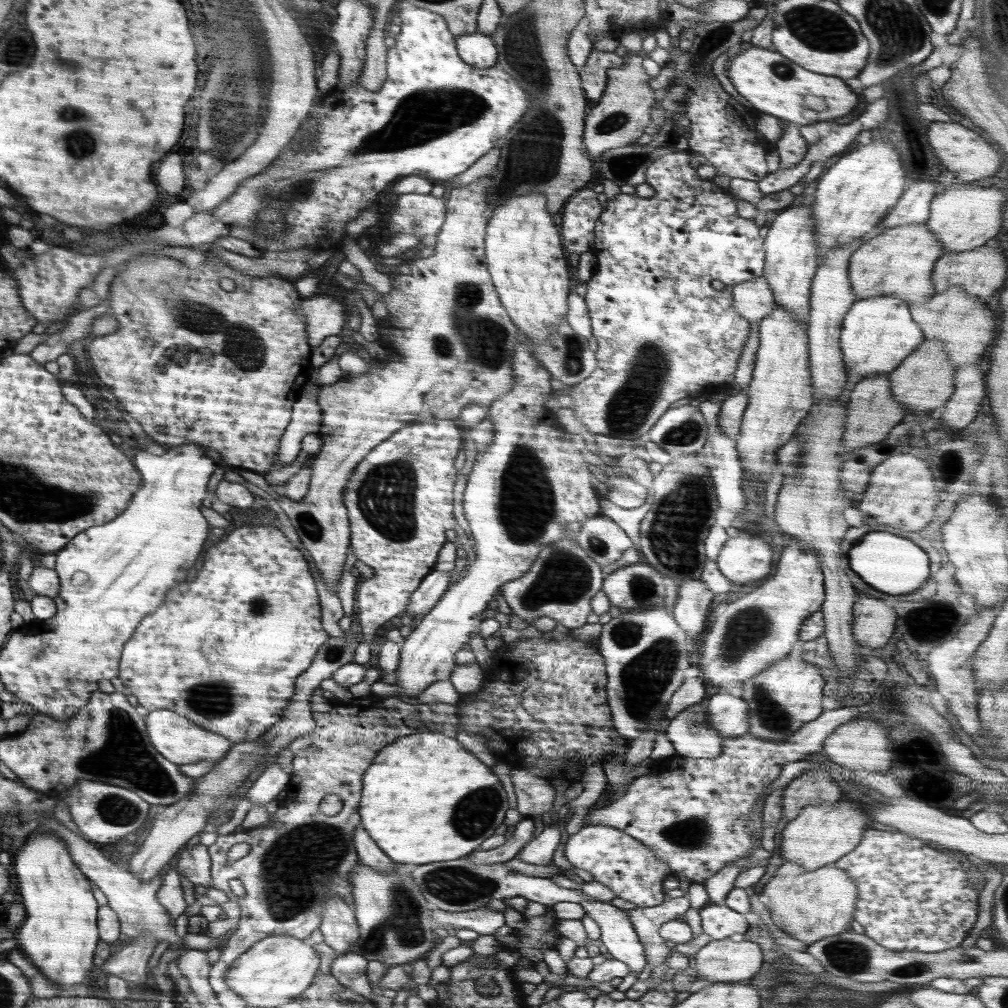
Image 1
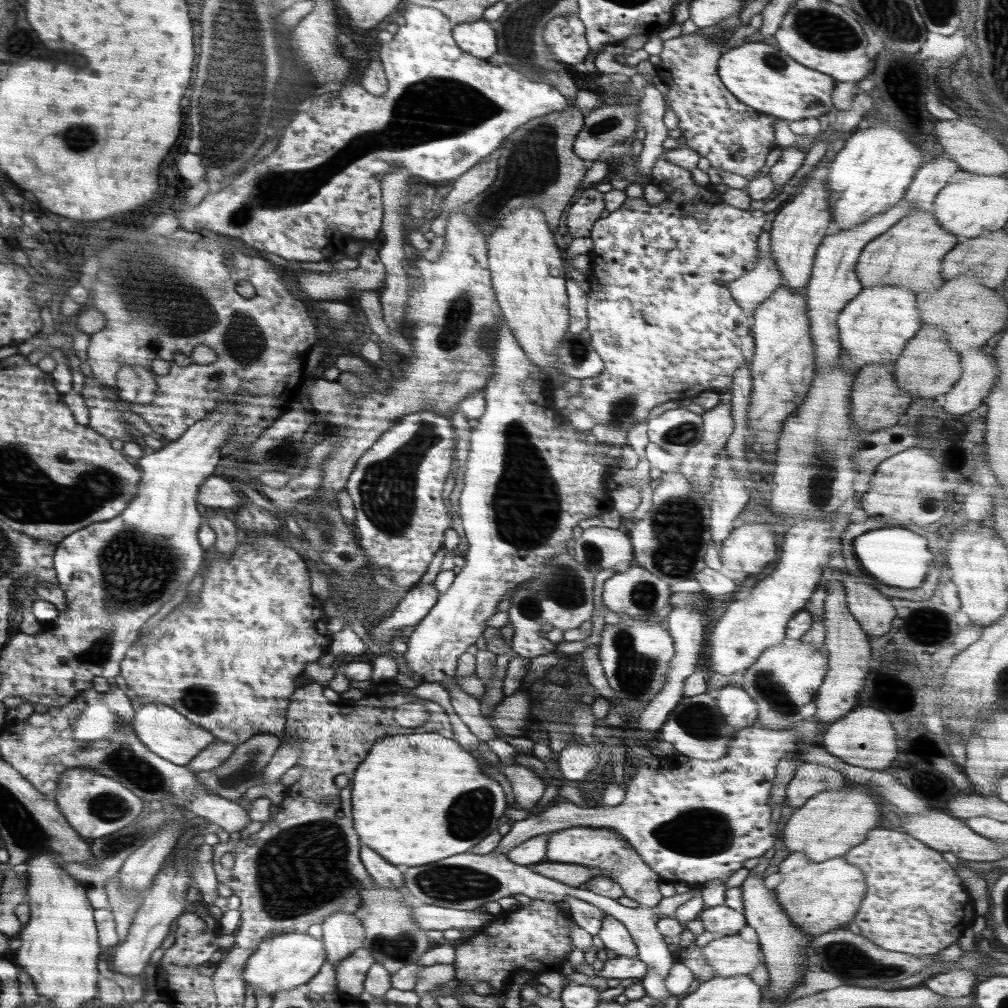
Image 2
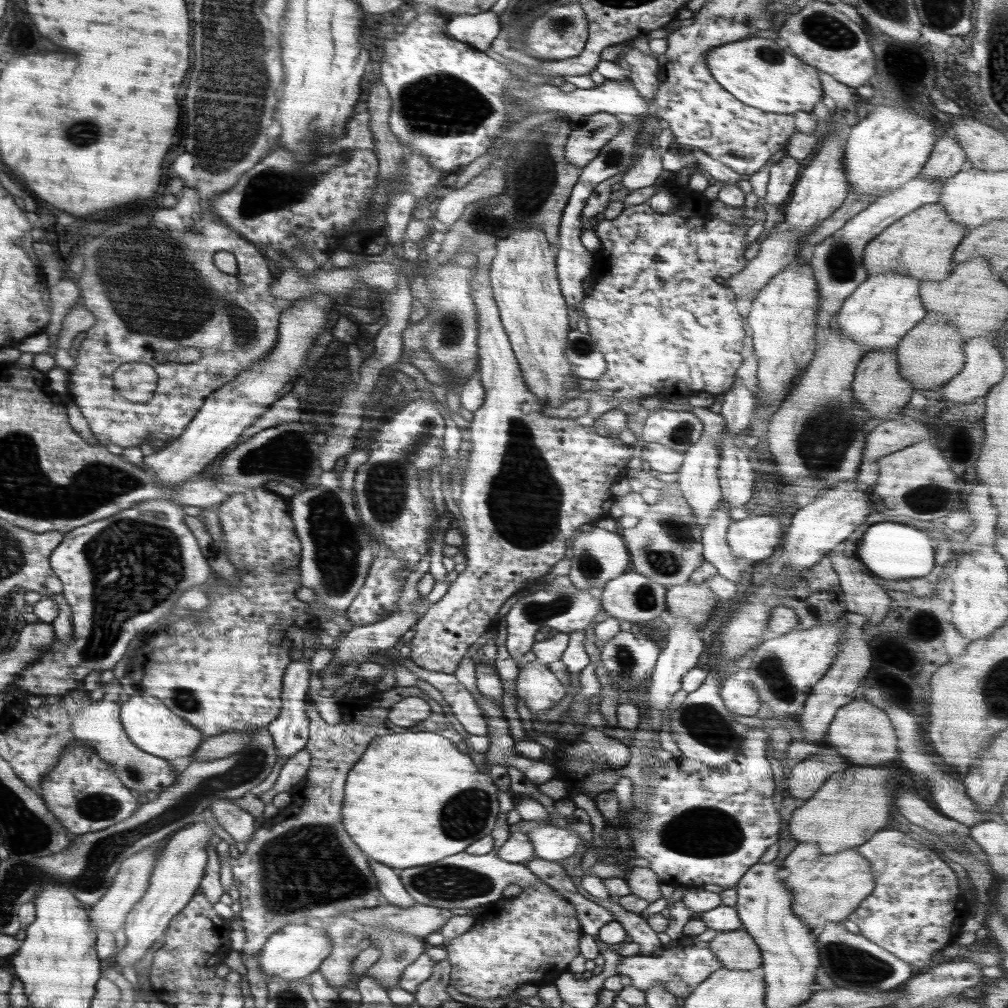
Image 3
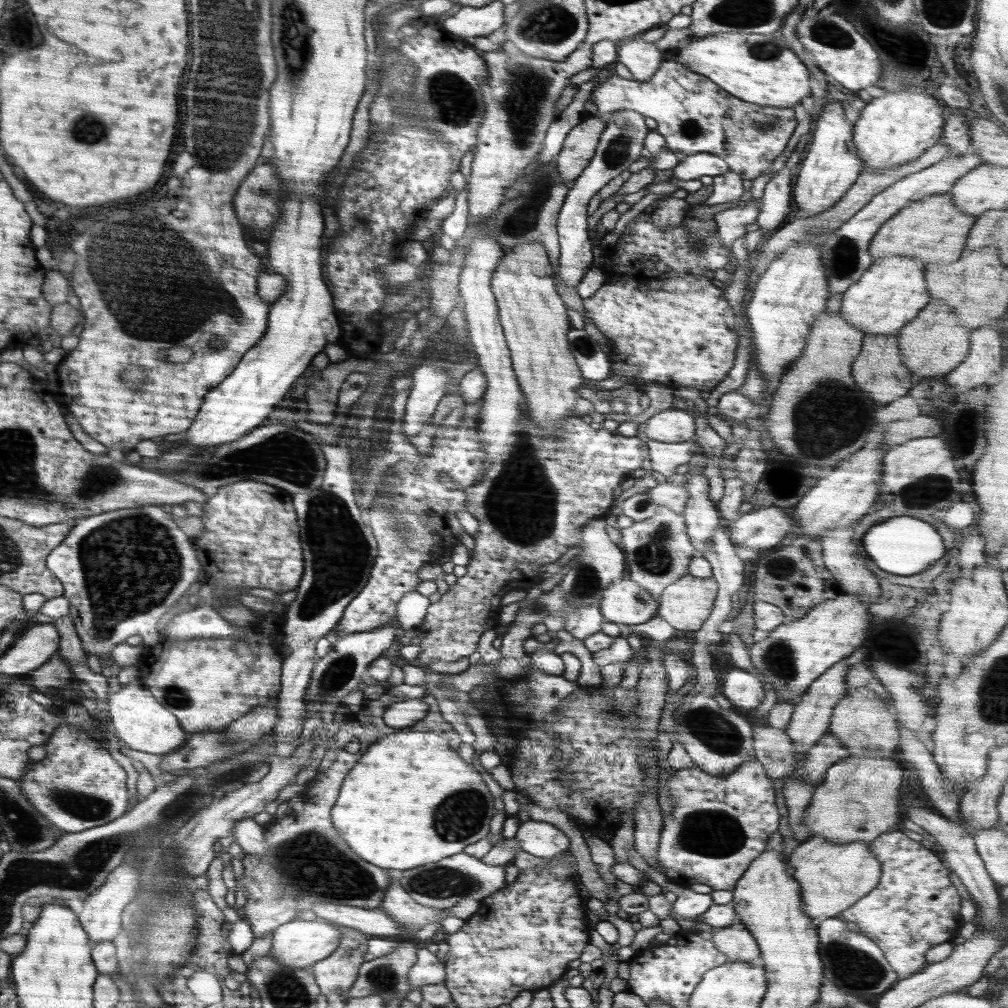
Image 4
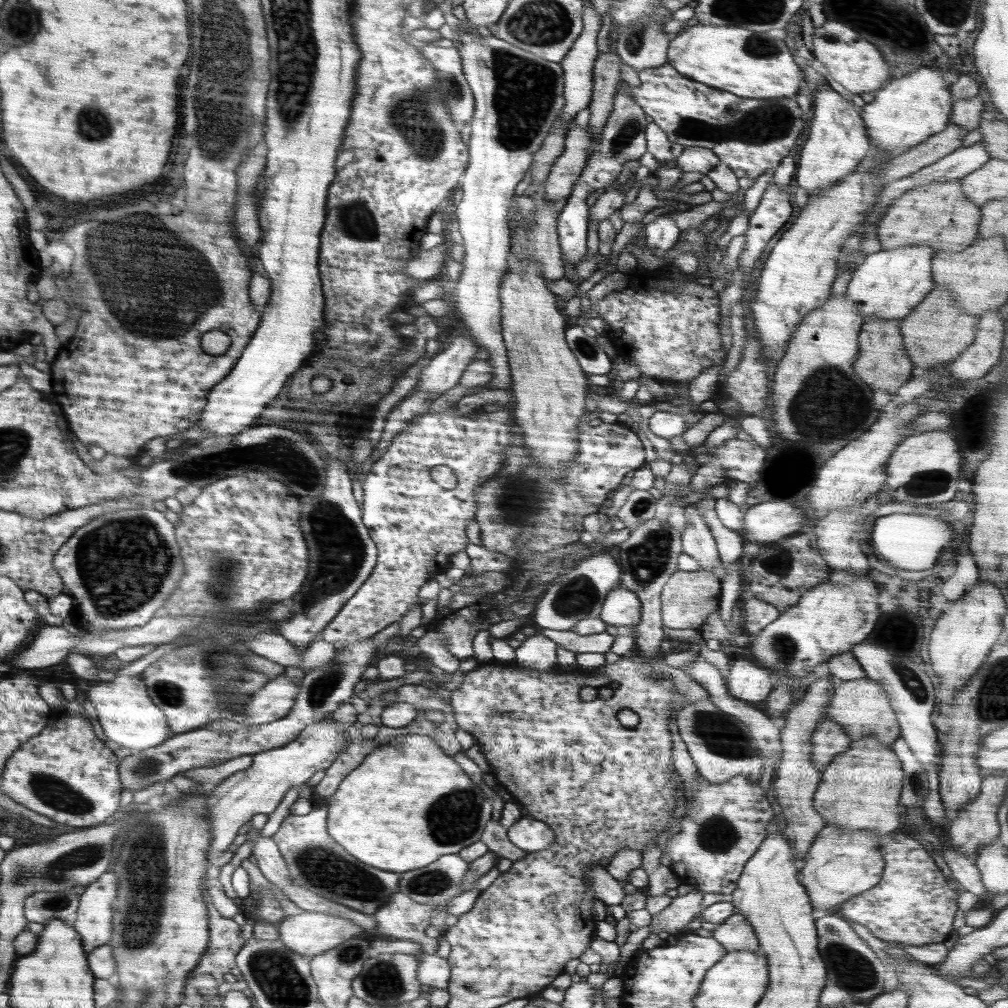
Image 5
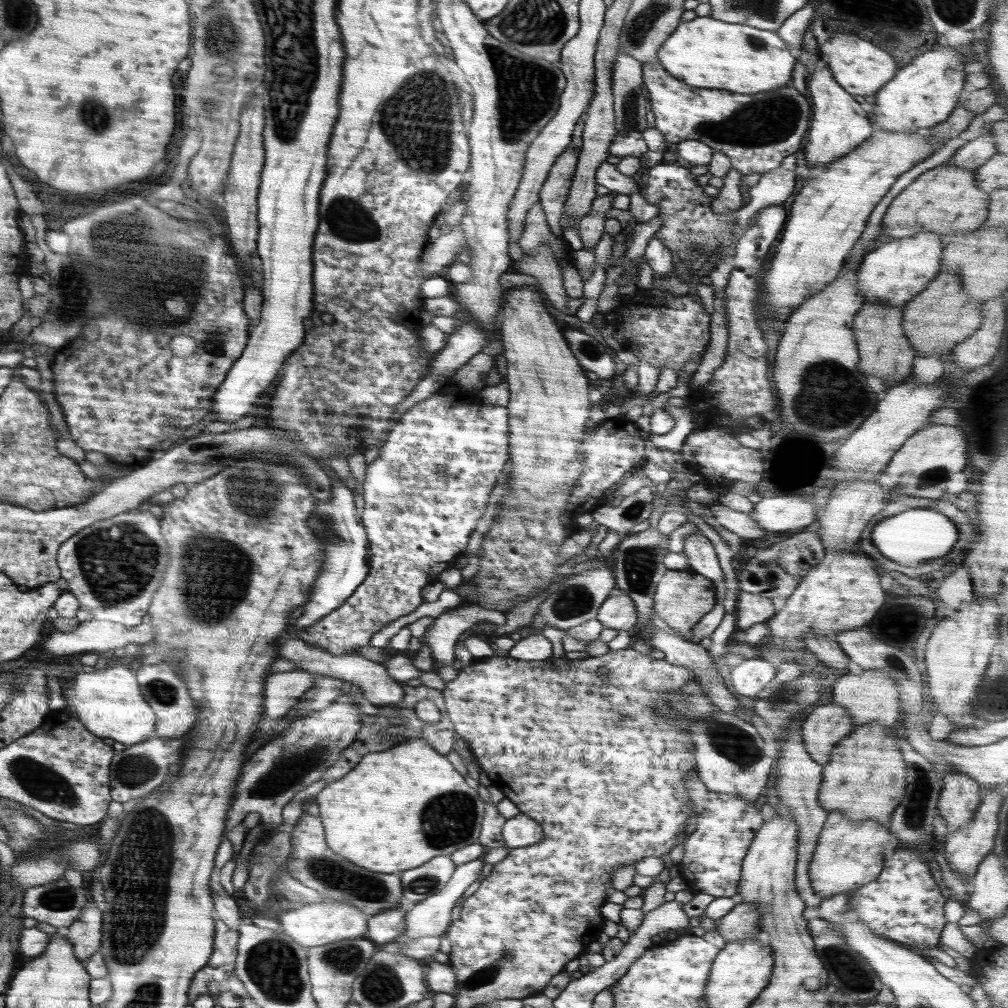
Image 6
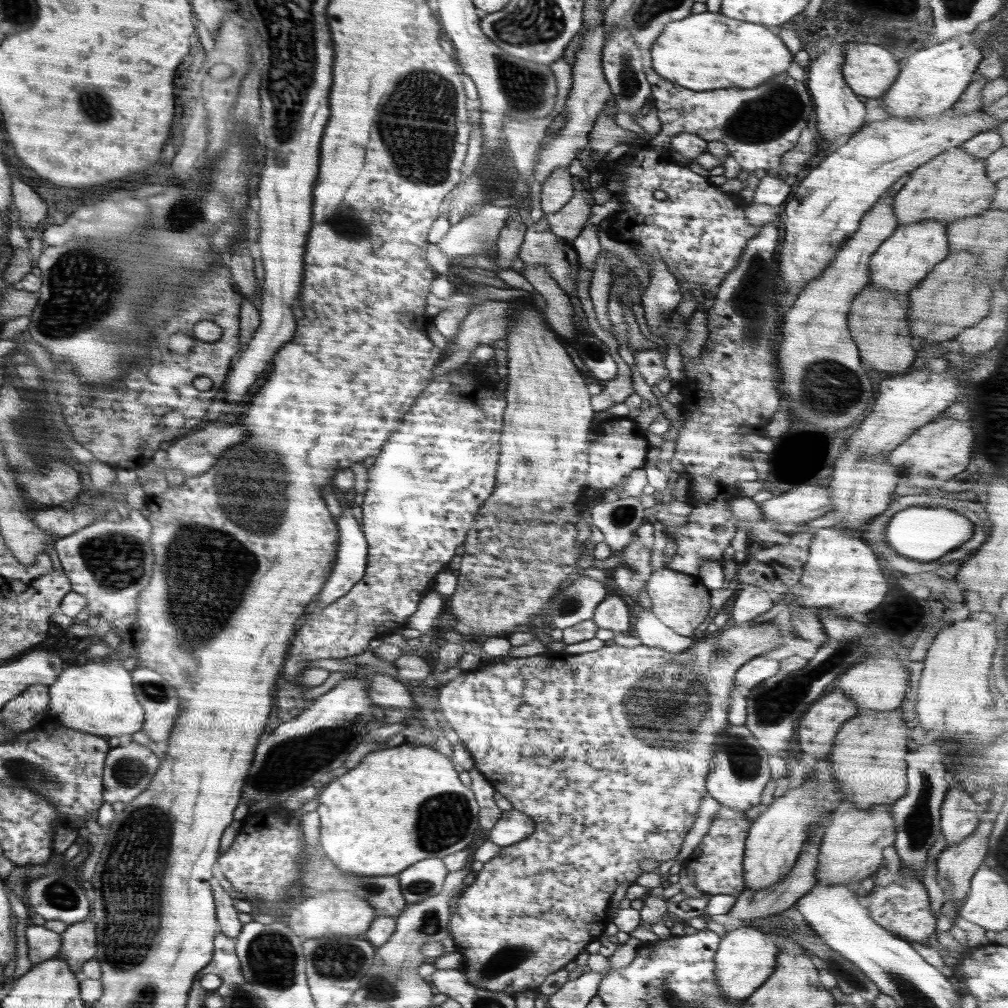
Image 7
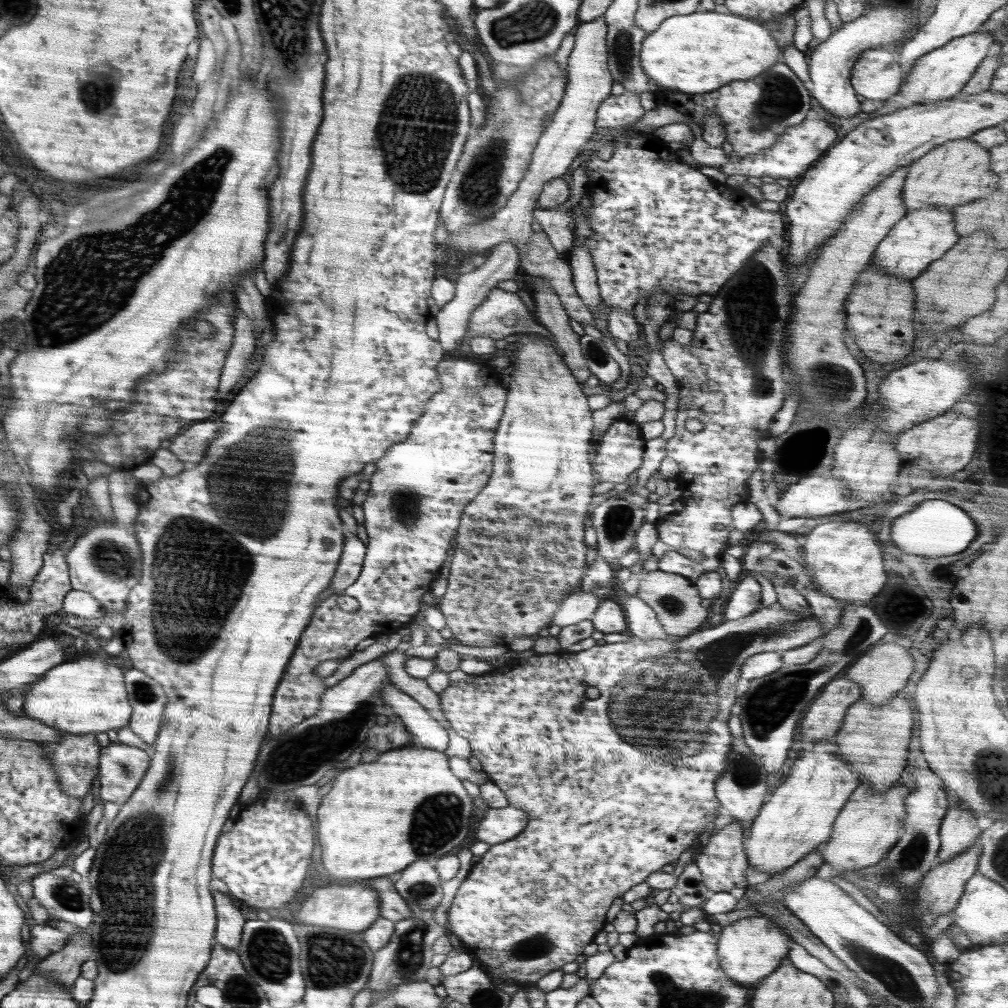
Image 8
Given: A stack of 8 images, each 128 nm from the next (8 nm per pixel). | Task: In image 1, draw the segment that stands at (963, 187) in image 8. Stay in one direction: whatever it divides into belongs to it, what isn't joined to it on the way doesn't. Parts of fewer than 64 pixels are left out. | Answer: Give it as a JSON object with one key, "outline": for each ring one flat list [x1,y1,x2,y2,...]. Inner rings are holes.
{"outline":[[926,223,908,224,886,230,863,242,850,257,848,278,857,299,876,298,894,294,904,302,916,304,925,302,935,294,931,281,934,266,944,254,942,243]]}

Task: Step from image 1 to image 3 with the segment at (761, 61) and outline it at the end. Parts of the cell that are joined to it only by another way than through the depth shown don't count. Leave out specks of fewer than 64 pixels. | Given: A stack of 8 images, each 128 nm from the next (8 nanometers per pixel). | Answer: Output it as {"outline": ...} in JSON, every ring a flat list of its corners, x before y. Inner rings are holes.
{"outline":[[752,36,746,38,750,38,750,40,740,39,709,49,705,61,716,82,722,84,722,88,738,98,740,102,754,106,764,112,796,114,801,110,804,112,814,110,814,106,820,102,823,95,818,69,805,64,796,55,783,49,780,50,776,40]]}

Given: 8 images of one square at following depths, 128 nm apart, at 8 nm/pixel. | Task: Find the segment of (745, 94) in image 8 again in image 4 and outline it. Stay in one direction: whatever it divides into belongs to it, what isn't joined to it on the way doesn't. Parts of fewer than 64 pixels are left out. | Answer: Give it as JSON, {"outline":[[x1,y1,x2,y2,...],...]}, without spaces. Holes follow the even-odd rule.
{"outline":[[663,60,652,78,644,82,634,82,619,75,612,75,603,84,593,89,591,99,596,105,597,112,613,113,617,110,634,110,645,117,654,118,658,123,656,130,664,136,665,145,670,150,686,155,698,152,715,154,727,162,730,170,738,173,743,179,751,181,760,176,766,168,771,166,773,160,782,154,798,123,793,108,760,106,740,100,676,60]]}

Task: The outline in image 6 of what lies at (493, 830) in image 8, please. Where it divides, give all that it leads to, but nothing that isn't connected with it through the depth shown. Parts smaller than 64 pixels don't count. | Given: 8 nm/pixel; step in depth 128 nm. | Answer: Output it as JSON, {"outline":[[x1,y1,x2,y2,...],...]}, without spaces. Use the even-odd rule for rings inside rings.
{"outline":[[520,813,506,820,501,835,505,846,508,849,514,849,540,842,540,838,543,838,543,828,532,818]]}

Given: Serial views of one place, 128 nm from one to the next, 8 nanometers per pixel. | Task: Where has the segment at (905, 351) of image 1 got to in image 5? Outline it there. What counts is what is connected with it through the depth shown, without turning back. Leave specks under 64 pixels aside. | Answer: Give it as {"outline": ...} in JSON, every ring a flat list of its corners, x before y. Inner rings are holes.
{"outline":[[912,244,904,248,881,250,865,256,852,274,845,297,858,305,858,312,866,319,903,319,924,300,924,296,935,288,930,272,933,250,923,244]]}

